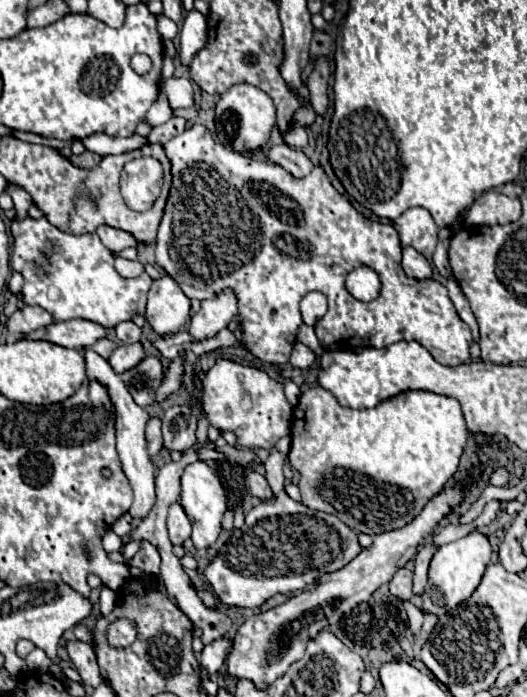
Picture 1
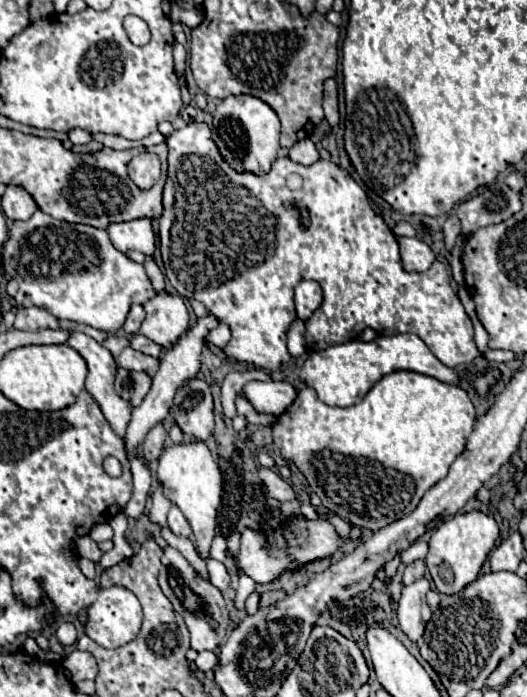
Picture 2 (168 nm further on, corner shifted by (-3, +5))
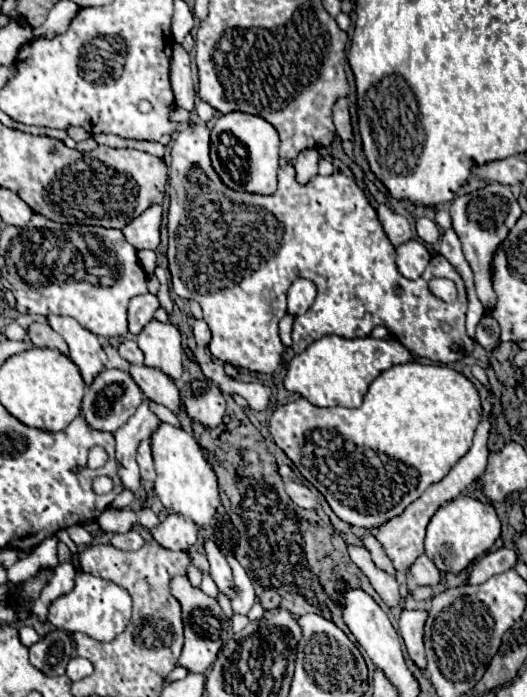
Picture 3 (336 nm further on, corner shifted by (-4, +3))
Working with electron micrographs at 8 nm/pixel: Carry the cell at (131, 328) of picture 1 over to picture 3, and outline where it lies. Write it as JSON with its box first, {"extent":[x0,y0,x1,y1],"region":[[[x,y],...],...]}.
{"extent":[128,293,158,335],"region":[[[144,293],[138,295],[130,301],[128,307],[128,329],[132,335],[138,335],[154,317],[158,309],[158,299],[154,293]]]}

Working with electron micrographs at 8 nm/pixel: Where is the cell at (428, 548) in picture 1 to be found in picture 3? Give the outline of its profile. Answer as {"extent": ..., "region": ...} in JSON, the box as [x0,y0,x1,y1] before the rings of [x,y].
{"extent":[398,609,426,669],"region":[[[404,609],[398,621],[400,635],[406,643],[406,653],[414,661],[418,669],[426,669],[426,655],[424,655],[424,625],[426,622],[426,611],[408,611]]]}

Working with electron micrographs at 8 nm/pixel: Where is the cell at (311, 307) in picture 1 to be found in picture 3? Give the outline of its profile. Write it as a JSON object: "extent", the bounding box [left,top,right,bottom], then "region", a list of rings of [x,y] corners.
{"extent":[288,279,316,315],"region":[[[296,279],[288,287],[288,313],[290,315],[306,313],[314,297],[316,297],[316,285],[312,285],[312,281],[308,279]]]}

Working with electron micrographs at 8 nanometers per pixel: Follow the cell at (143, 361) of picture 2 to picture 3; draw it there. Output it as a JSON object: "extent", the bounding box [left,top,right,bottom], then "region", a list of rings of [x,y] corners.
{"extent":[130,365,182,413],"region":[[[130,365],[130,375],[144,393],[144,397],[168,407],[172,413],[178,413],[182,409],[182,397],[178,387],[158,369],[148,369],[146,365]]]}

